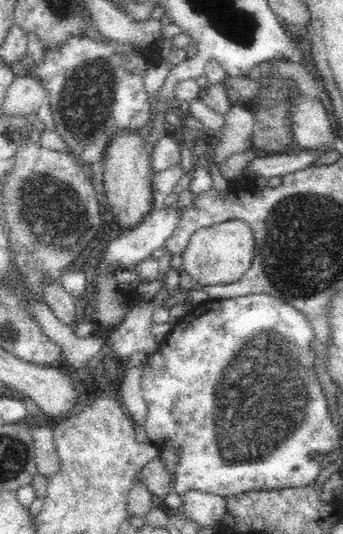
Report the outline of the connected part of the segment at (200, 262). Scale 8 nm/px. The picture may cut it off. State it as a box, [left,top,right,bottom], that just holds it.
[181,220,256,286]

